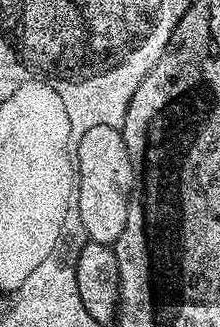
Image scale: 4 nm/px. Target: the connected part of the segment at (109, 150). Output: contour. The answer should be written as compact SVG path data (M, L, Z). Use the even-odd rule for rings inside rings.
M93 123L86 132L81 132L81 136L77 135L76 144L67 144L69 150L75 152L80 221L88 240L107 246L112 246L123 231L133 191L133 162L127 156L121 129L122 125Z

